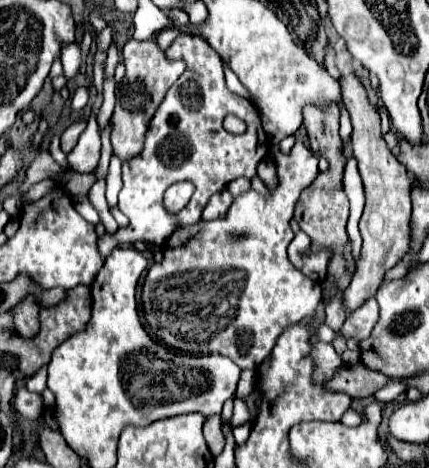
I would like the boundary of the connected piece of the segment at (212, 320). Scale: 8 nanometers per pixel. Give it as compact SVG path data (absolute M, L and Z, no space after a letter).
M301 141L295 143L289 155L279 153L277 145L273 145L273 155L279 187L271 191L271 197L263 197L253 189L239 195L229 207L225 219L203 221L173 233L173 237L165 243L163 261L149 267L141 295L143 311L149 327L167 345L187 353L219 353L229 357L241 369L257 369L273 351L285 327L315 315L315 309L321 303L321 289L315 289L315 283L291 265L287 259L287 245L293 239L289 221L293 217L295 203L301 191L319 173L317 155Z

